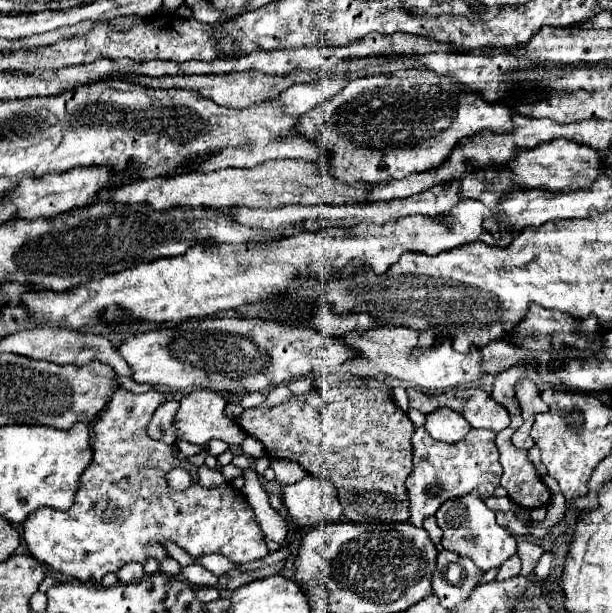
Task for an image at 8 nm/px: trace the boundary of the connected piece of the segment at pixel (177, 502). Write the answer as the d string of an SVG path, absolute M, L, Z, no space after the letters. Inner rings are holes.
M120 388L114 392L110 404L96 420L94 458L82 474L82 486L76 492L76 502L70 506L70 510L38 508L24 522L24 542L36 560L62 572L64 576L72 576L80 582L100 584L104 574L118 572L128 562L144 562L148 558L146 544L150 540L156 540L160 544L164 540L172 540L194 558L206 554L222 554L234 564L248 564L270 554L260 524L254 516L254 510L238 490L234 490L230 483L225 483L225 488L200 486L196 466L192 466L190 462L174 460L172 446L152 440L146 434L146 426L154 410L164 400L164 394L156 390L150 390L146 394L132 394ZM172 468L182 468L190 474L192 484L186 490L172 490L168 486L166 474Z

